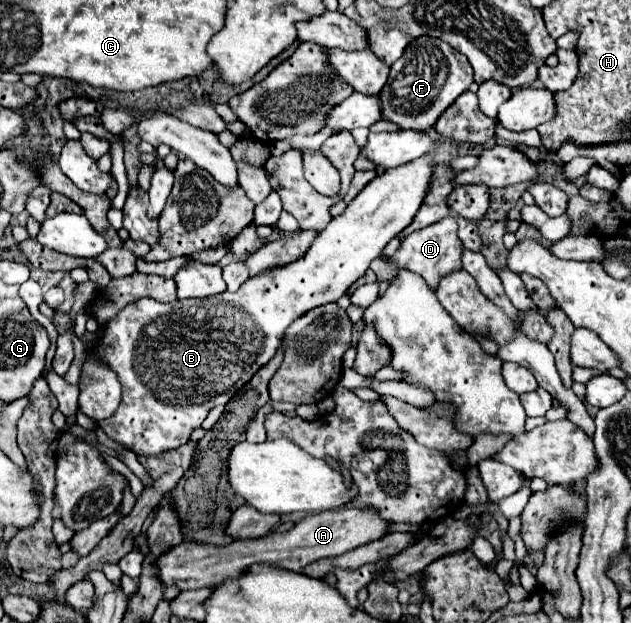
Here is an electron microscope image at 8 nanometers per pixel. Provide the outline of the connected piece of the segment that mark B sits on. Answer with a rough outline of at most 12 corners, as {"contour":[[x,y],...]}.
{"contour":[[433,155],[379,173],[305,257],[235,293],[145,297],[95,351],[123,385],[99,427],[187,443],[413,221]]}

